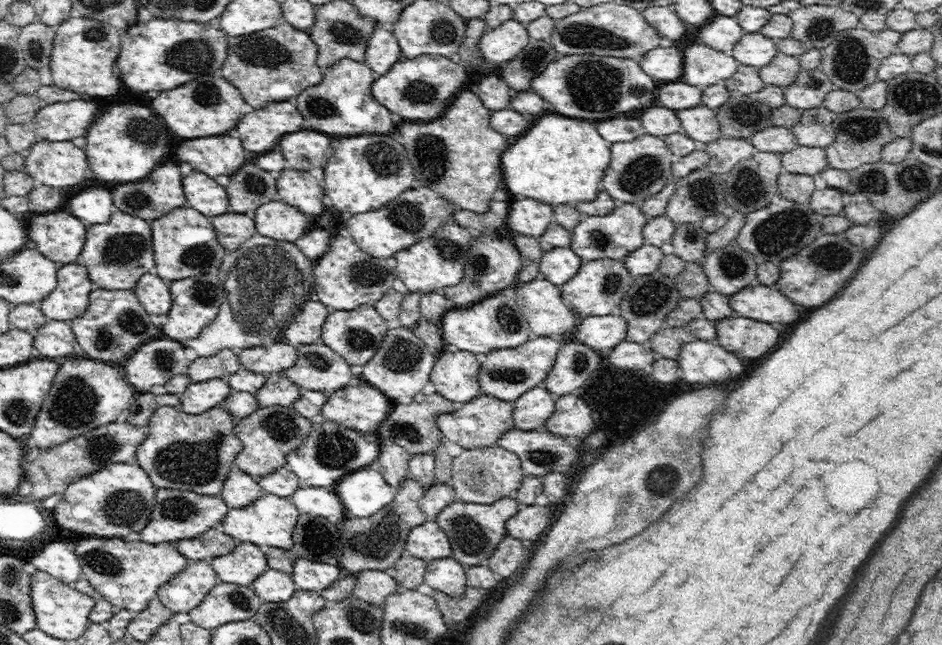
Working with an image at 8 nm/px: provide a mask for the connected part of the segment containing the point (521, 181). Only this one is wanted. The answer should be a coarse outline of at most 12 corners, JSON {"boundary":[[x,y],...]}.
{"boundary":[[558,114],[502,154],[508,190],[592,202],[610,148]]}

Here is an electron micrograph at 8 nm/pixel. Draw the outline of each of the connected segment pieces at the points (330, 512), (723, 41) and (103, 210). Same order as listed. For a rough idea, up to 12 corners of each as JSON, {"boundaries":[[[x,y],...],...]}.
{"boundaries":[[[302,485],[292,501],[300,514],[345,519],[342,501],[326,488]],[[715,14],[700,42],[728,55],[746,34],[735,16]],[[88,188],[69,202],[87,227],[106,224],[115,207],[106,188]]]}

